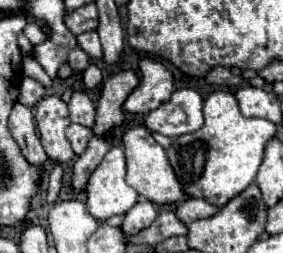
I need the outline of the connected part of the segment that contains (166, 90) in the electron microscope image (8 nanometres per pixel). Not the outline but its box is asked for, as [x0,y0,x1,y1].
[122,60,174,114]

